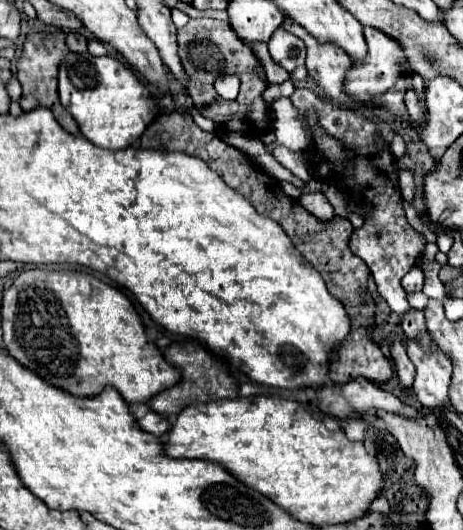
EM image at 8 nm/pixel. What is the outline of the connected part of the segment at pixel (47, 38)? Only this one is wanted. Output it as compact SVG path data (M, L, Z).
M52 28L52 30L40 30L40 32L30 32L26 42L24 42L24 50L22 56L18 60L18 80L22 84L22 98L20 98L20 106L24 112L30 112L38 106L46 106L54 112L58 124L72 136L78 136L80 130L74 122L74 118L62 108L60 100L58 100L58 86L56 86L56 76L58 76L58 66L60 60L66 56L68 48L64 44L64 32Z

